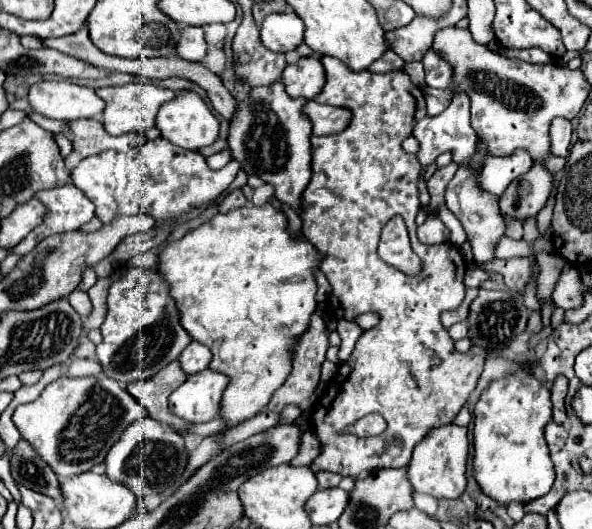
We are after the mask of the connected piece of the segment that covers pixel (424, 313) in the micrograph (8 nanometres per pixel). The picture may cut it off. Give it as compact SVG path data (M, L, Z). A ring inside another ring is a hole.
M322 57L322 65L326 69L326 83L322 91L314 97L314 101L334 107L346 107L352 113L352 121L346 131L338 135L310 137L312 179L304 189L300 201L302 233L314 241L314 247L320 253L326 255L320 265L320 271L332 285L332 295L340 303L340 315L346 319L354 319L362 313L376 311L380 315L380 323L358 339L354 353L346 363L340 365L338 375L332 377L324 395L320 395L314 405L312 425L322 453L312 461L310 469L314 473L332 471L356 479L366 471L406 467L412 457L414 445L432 427L452 423L456 413L468 401L470 391L476 387L486 351L480 347L472 347L468 353L458 353L454 349L454 341L440 323L440 313L456 309L464 299L466 261L460 249L452 243L424 245L416 237L414 219L420 209L416 181L422 169L416 157L408 155L402 149L402 141L410 137L414 125L426 117L426 101L422 91L410 81L404 71L352 73L340 59L334 57ZM394 215L400 215L404 219L408 235L412 239L412 249L424 263L422 273L416 277L408 277L398 269L386 265L376 253L380 231ZM368 413L380 413L386 419L388 427L384 429L384 433L380 433L378 437L354 437L340 433L344 427L356 423Z

